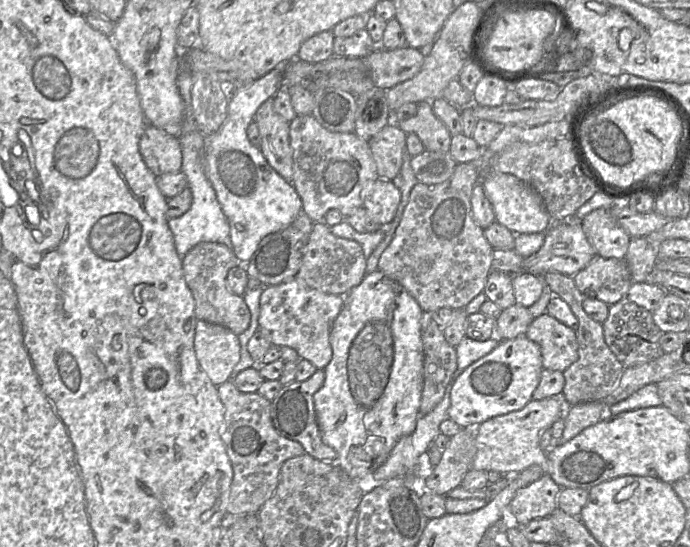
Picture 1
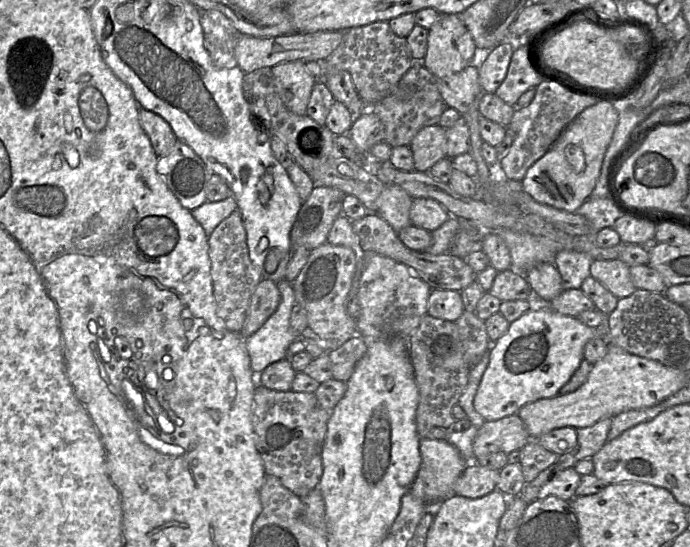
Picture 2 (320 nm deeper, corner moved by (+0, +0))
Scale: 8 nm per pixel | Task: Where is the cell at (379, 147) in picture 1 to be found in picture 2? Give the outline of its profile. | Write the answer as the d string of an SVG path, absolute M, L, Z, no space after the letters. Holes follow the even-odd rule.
M440 125L421 129L409 145L413 152L415 170L429 170L443 158L447 157L447 132Z

